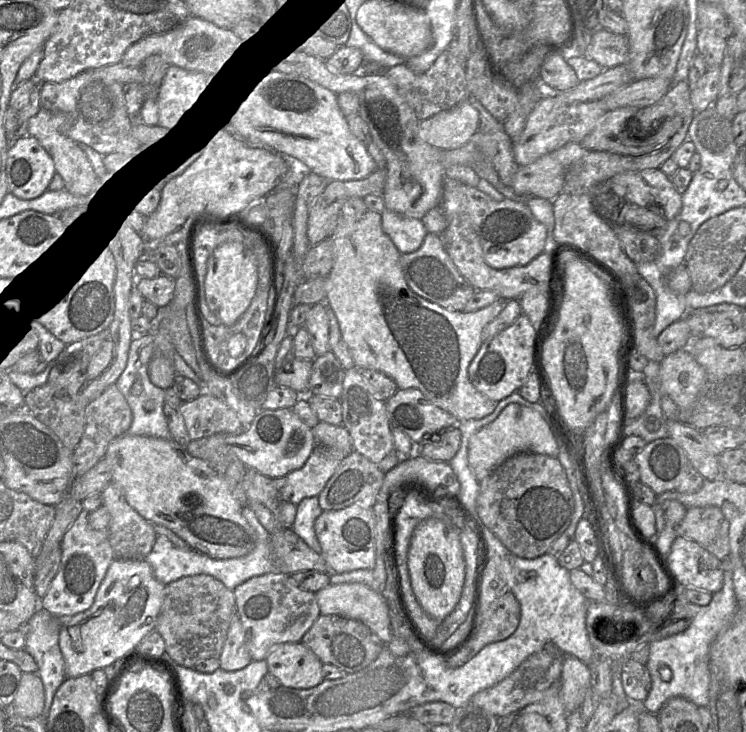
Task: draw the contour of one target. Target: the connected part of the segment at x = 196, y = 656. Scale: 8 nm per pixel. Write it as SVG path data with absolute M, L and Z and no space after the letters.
M198 574L194 576L186 576L182 577L174 582L171 582L165 586L165 596L164 596L164 601L155 625L155 630L160 633L162 638L165 641L165 652L178 664L188 667L188 668L194 668L195 665L208 658L219 658L226 637L228 633L228 629L230 627L230 623L232 618L234 617L236 613L236 605L235 605L235 598L234 598L234 593L232 590L228 589L221 581L218 579L214 578L211 575L206 575L206 574Z

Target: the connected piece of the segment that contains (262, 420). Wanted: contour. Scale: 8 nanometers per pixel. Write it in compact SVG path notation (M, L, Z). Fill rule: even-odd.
M289 408L276 410L259 410L248 425L236 435L225 435L228 449L249 469L271 479L286 477L288 473L302 468L315 447L312 428L303 423Z

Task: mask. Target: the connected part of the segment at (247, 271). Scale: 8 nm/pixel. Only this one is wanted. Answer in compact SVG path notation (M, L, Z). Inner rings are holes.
M227 242L215 248L208 259L205 299L222 325L233 325L248 309L257 288L258 274L253 254L239 242Z

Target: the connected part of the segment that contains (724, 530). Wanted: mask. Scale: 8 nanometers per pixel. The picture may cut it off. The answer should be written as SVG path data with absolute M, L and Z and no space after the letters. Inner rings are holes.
M693 507L686 510L682 521L674 528L676 535L692 540L721 561L726 561L730 552L729 523L718 507Z

